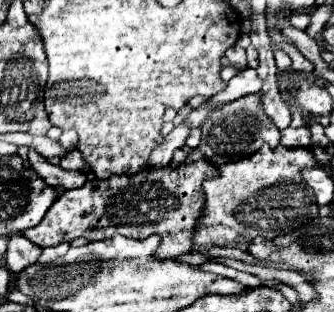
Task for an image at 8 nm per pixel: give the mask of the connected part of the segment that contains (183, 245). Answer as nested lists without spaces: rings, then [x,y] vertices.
[[[193,150],[185,164],[179,168],[153,168],[131,176],[111,176],[107,180],[91,180],[75,190],[65,190],[55,204],[47,210],[47,216],[39,226],[23,232],[27,240],[41,248],[71,242],[79,236],[89,240],[105,240],[121,234],[125,238],[143,240],[151,234],[161,236],[161,244],[155,252],[157,258],[175,258],[191,252],[191,232],[197,218],[203,212],[205,194],[201,182],[215,172],[199,150]]]

